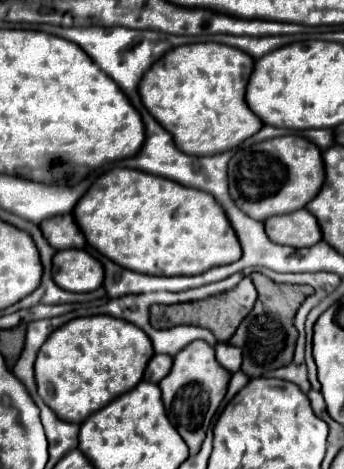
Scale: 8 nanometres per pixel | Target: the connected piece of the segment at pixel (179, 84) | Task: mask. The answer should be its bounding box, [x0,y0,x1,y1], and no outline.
[139,42,263,156]

